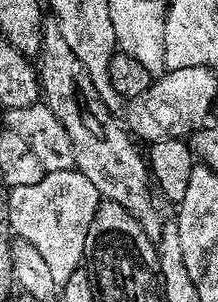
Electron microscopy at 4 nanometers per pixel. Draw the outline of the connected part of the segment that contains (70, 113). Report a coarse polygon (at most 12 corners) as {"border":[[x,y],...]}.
{"border":[[57,20],[43,22],[44,102],[75,170],[154,244],[166,229],[149,166]]}

